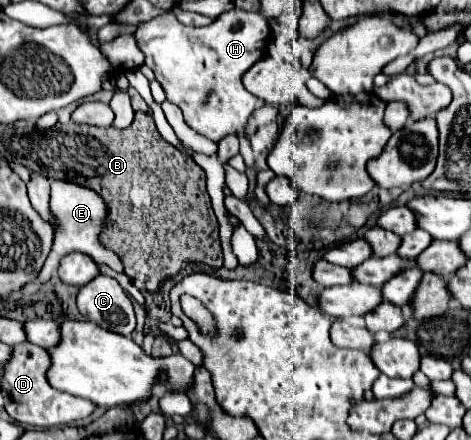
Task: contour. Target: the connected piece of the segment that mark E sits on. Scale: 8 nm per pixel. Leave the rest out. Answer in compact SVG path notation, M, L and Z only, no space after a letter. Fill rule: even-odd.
M55 180L55 182L51 182L51 208L53 208L53 214L57 216L55 242L51 246L51 252L49 252L39 276L33 282L35 288L43 286L53 276L53 272L59 266L59 258L65 256L65 252L75 252L75 250L89 254L97 264L109 264L115 272L123 272L123 264L121 264L119 256L115 252L105 250L105 246L101 246L101 242L99 242L103 220L107 216L107 208L105 208L105 202L101 200L101 196L97 196L89 188L81 188L77 184Z

